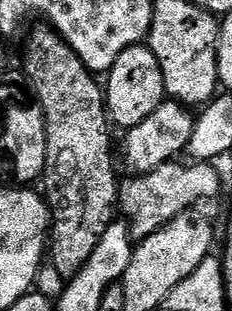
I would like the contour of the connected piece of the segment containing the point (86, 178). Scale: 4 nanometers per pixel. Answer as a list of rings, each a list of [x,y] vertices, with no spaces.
[[[40,25],[28,38],[24,70],[36,89],[34,98],[44,109],[46,120],[48,162],[42,175],[42,194],[50,211],[50,262],[52,258],[58,277],[70,280],[90,260],[106,228],[117,221],[120,182],[112,159],[105,87],[96,83],[97,75],[82,64],[57,30]]]

